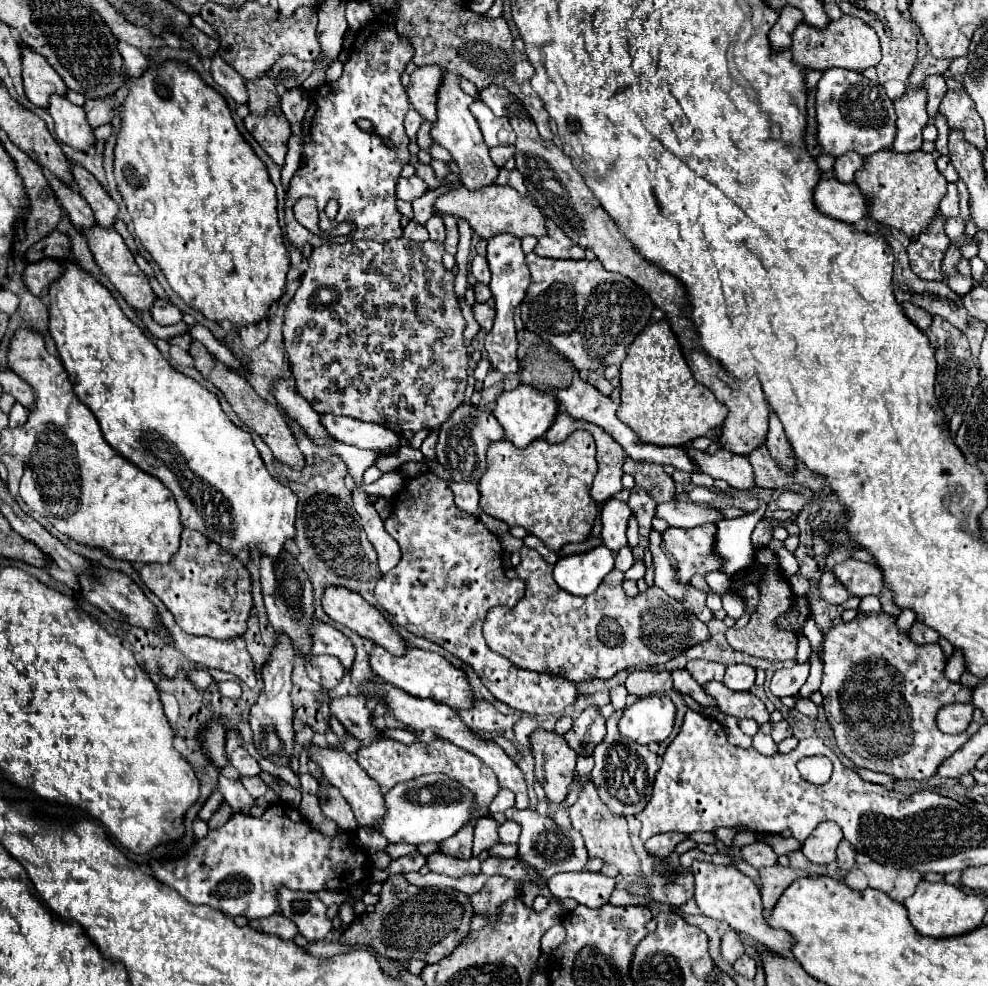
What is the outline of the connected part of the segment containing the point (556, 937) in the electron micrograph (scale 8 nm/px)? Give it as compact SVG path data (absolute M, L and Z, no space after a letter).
M553 925L545 935L543 935L543 953L549 955L551 951L555 951L555 947L559 947L559 943L563 941L563 927L561 925Z

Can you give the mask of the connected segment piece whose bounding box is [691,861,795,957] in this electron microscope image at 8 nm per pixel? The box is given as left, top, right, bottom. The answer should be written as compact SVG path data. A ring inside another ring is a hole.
M693 861L691 871L695 875L695 901L703 915L725 921L729 927L749 935L751 939L755 939L757 943L761 943L765 949L769 949L775 955L783 955L783 957L791 955L791 947L795 939L785 929L773 929L767 925L763 915L761 893L747 875L743 875L735 867L719 867L713 863L703 863L703 861Z

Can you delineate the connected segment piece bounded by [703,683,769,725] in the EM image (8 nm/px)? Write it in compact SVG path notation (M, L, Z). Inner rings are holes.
M707 683L703 685L709 695L713 695L719 703L719 709L727 715L735 715L737 719L749 717L755 719L759 725L769 721L769 711L765 709L763 701L749 691L731 691L723 683Z

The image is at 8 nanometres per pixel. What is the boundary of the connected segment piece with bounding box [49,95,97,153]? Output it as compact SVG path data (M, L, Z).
M53 95L51 97L51 105L49 105L49 113L55 121L55 133L59 137L61 143L71 145L77 151L89 151L91 147L95 147L95 135L93 129L85 117L83 107L73 105L69 99Z

